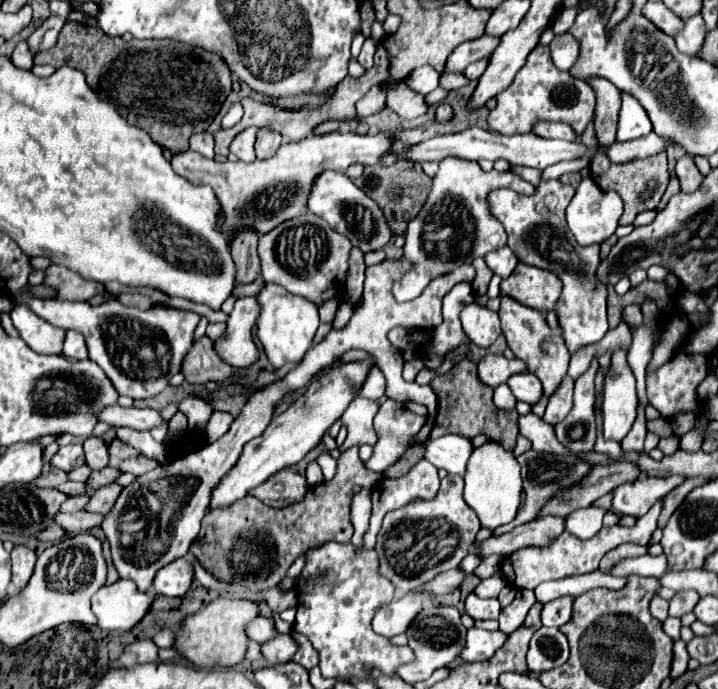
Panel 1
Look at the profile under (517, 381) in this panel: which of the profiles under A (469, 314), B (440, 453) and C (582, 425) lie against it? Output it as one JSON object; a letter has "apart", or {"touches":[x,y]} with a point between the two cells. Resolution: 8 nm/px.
{"A":"apart","B":"apart","C":"apart"}

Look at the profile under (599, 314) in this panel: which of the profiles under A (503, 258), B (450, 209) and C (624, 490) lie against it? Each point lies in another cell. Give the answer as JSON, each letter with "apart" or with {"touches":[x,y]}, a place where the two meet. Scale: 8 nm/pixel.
{"A":{"touches":[512,252]},"B":{"touches":[495,217]},"C":"apart"}

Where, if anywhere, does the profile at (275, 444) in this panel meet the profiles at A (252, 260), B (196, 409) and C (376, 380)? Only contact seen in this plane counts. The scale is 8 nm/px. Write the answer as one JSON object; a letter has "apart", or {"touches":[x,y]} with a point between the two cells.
{"A":"apart","B":"apart","C":{"touches":[362,381]}}

